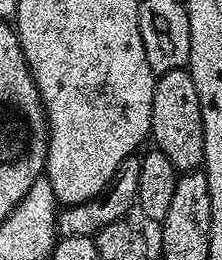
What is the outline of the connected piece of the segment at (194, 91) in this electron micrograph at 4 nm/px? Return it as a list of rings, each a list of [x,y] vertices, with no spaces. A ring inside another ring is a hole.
[[[187,68],[171,70],[159,75],[154,88],[152,105],[152,133],[155,149],[161,150],[174,164],[177,172],[199,170],[204,165],[204,129],[202,128],[202,108],[198,100],[198,88],[194,88],[192,74]]]

